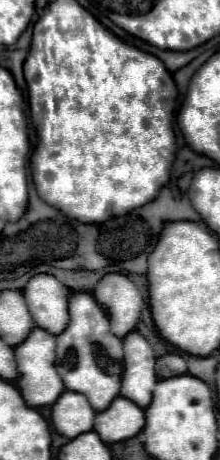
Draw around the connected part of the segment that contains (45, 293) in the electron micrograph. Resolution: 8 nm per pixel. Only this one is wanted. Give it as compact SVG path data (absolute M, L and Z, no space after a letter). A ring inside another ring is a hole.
M38 273L24 287L24 299L30 315L38 327L58 335L68 323L68 295L70 289L54 275Z

